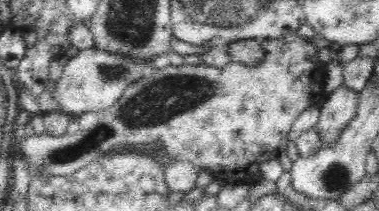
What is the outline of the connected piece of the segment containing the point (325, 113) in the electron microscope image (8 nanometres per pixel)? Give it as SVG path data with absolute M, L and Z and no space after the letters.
M341 84L337 90L327 94L326 102L320 107L320 117L316 124L322 144L335 142L347 124L357 114L360 93L349 90Z

